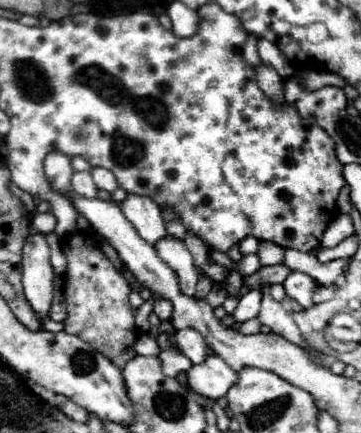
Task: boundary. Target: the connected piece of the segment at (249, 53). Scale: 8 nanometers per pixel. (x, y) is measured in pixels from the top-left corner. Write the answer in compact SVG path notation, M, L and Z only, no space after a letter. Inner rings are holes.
M248 34L248 40L244 44L244 62L248 66L252 66L252 68L256 68L256 66L262 64L262 60L258 56L258 36Z

